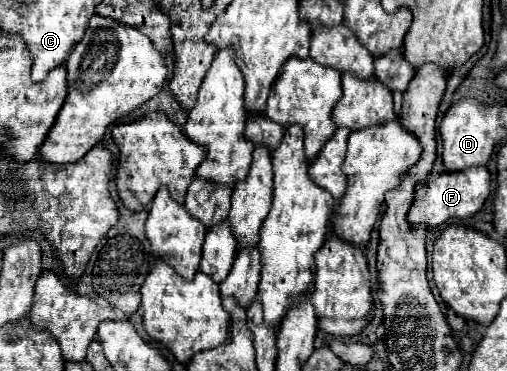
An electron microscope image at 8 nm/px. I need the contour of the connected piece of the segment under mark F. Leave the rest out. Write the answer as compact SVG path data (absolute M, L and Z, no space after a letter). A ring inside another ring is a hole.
M470 168L464 172L442 172L434 182L428 182L426 186L418 186L414 206L408 212L410 226L424 224L428 228L440 226L448 222L450 218L472 218L486 202L490 194L490 172L488 168Z

